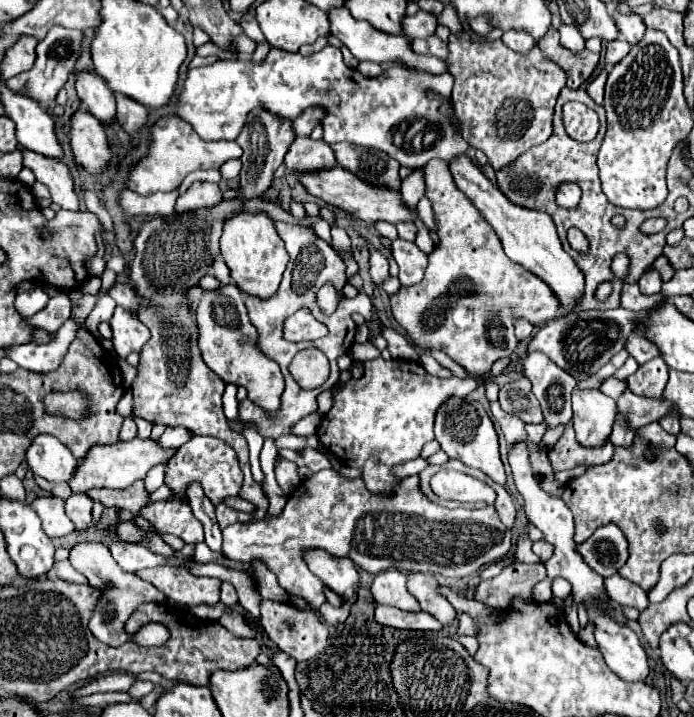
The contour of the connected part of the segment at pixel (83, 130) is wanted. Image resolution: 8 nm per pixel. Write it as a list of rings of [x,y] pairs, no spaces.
[[[79,107],[73,113],[69,137],[75,161],[87,171],[99,173],[107,165],[111,153],[107,147],[105,129],[101,121],[97,121],[97,117],[93,117],[85,107]]]

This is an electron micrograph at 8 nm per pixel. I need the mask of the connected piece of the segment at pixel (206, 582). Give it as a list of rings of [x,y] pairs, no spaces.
[[[151,567],[135,571],[137,577],[153,583],[161,593],[173,599],[179,607],[193,607],[197,603],[217,603],[221,581],[211,577],[197,577],[183,567]]]

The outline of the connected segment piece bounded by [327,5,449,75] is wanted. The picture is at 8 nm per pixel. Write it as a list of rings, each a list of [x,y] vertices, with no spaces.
[[[345,5],[343,7],[337,7],[337,9],[331,9],[327,15],[329,15],[329,23],[331,23],[331,35],[337,37],[359,61],[391,63],[395,59],[401,59],[405,65],[415,67],[415,69],[421,69],[421,71],[427,71],[427,73],[433,73],[433,75],[445,73],[449,69],[449,63],[443,61],[443,59],[437,59],[437,57],[421,57],[421,55],[413,53],[409,49],[409,43],[405,41],[405,37],[387,37],[387,35],[381,35],[369,23],[359,21],[359,19],[353,19],[353,15],[349,13],[349,9]]]

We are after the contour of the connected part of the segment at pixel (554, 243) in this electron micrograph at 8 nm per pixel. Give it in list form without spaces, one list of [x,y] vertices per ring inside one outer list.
[[[461,153],[461,155],[453,157],[453,161],[449,161],[449,171],[451,171],[453,181],[459,187],[459,191],[465,193],[465,197],[479,209],[483,219],[493,227],[493,231],[497,233],[497,237],[503,243],[505,255],[511,261],[523,265],[527,271],[535,273],[539,279],[543,279],[553,289],[553,293],[561,301],[559,317],[565,313],[571,313],[575,309],[575,301],[583,293],[583,273],[577,269],[571,255],[567,255],[563,251],[553,219],[545,211],[535,211],[535,209],[527,209],[527,207],[511,203],[505,197],[505,193],[495,183],[491,183],[483,175],[479,165],[465,153]]]

